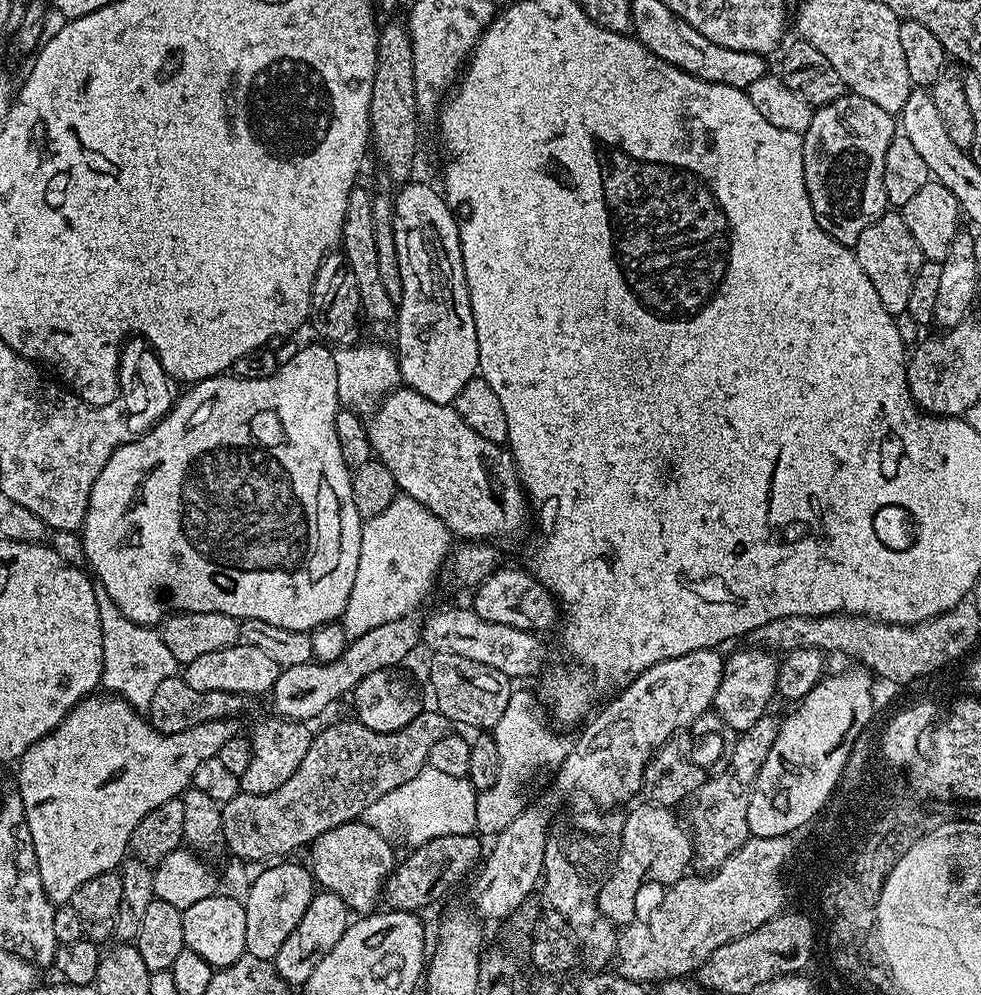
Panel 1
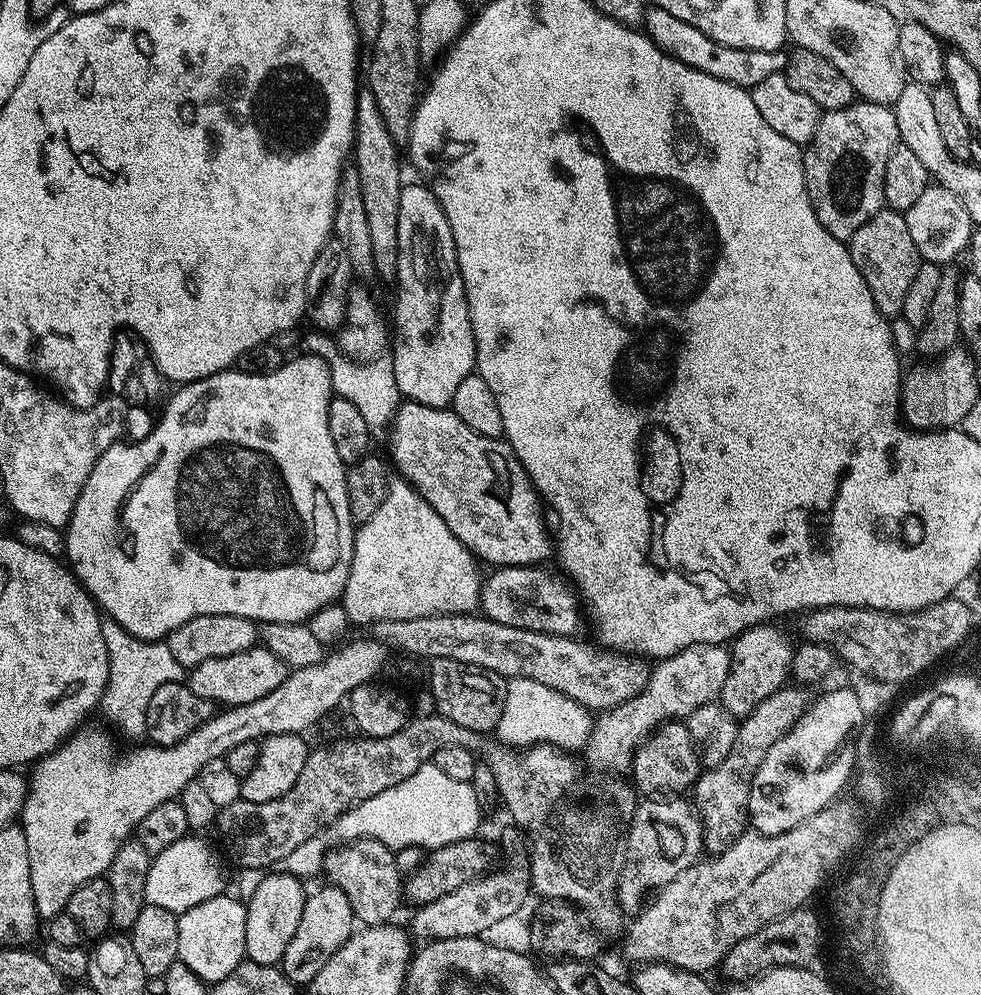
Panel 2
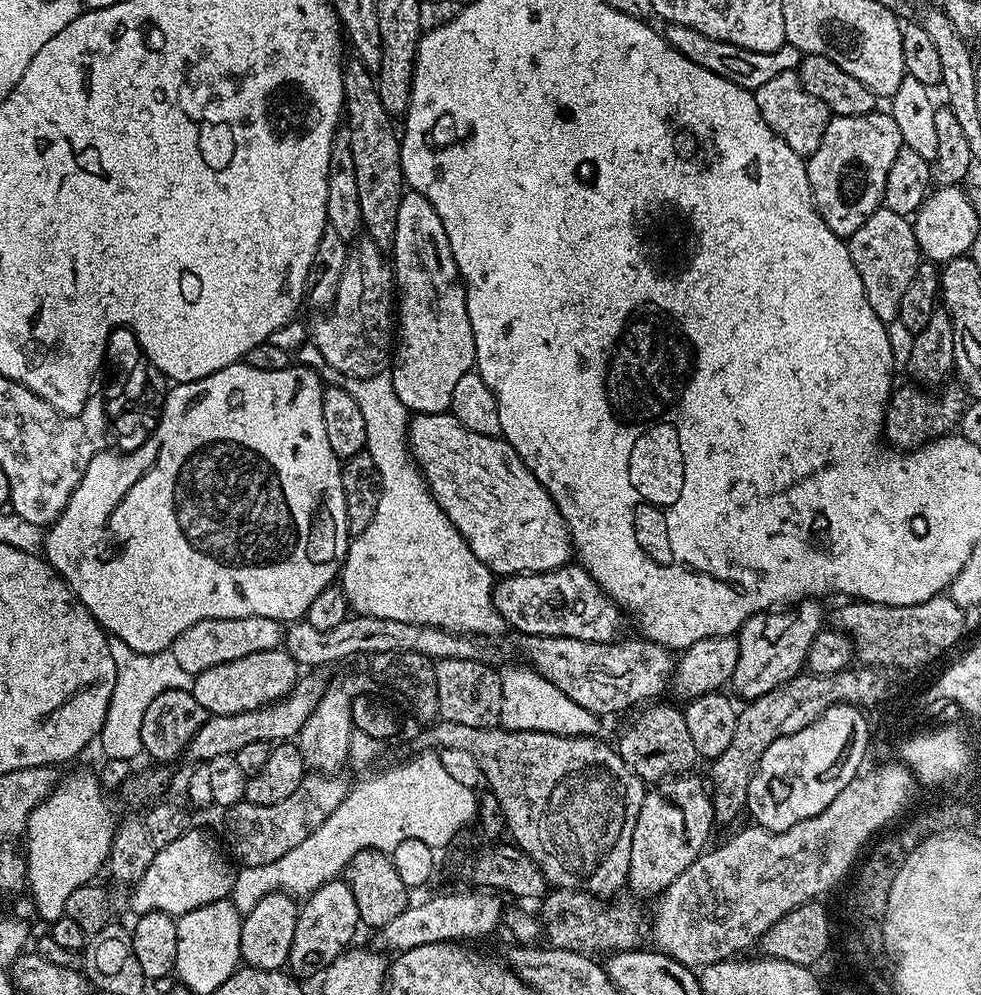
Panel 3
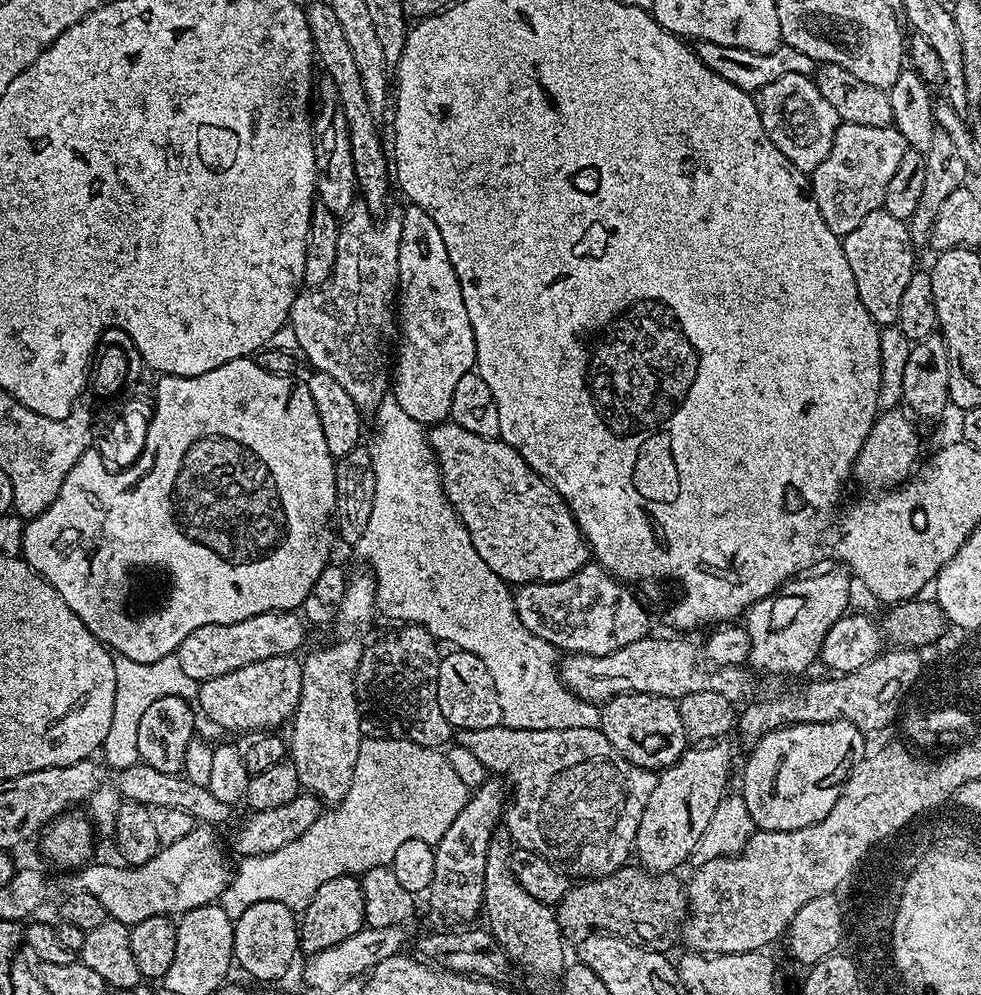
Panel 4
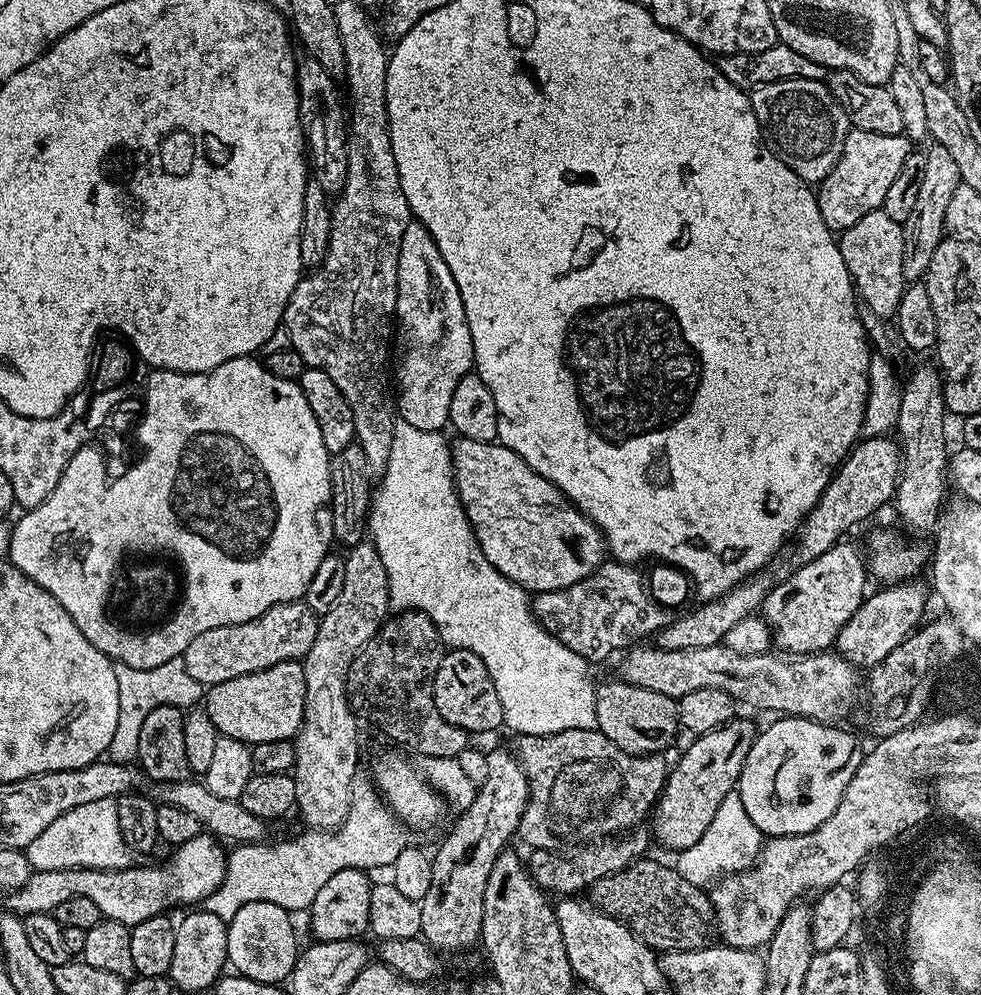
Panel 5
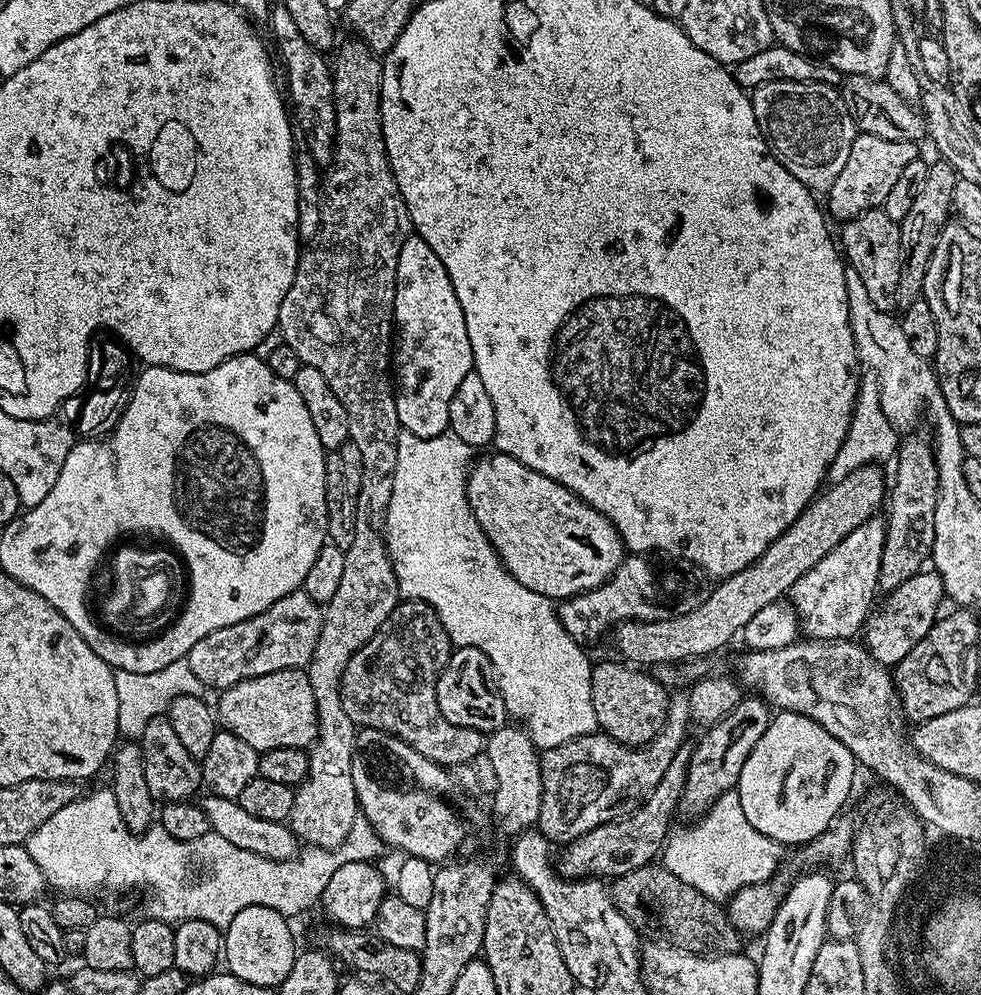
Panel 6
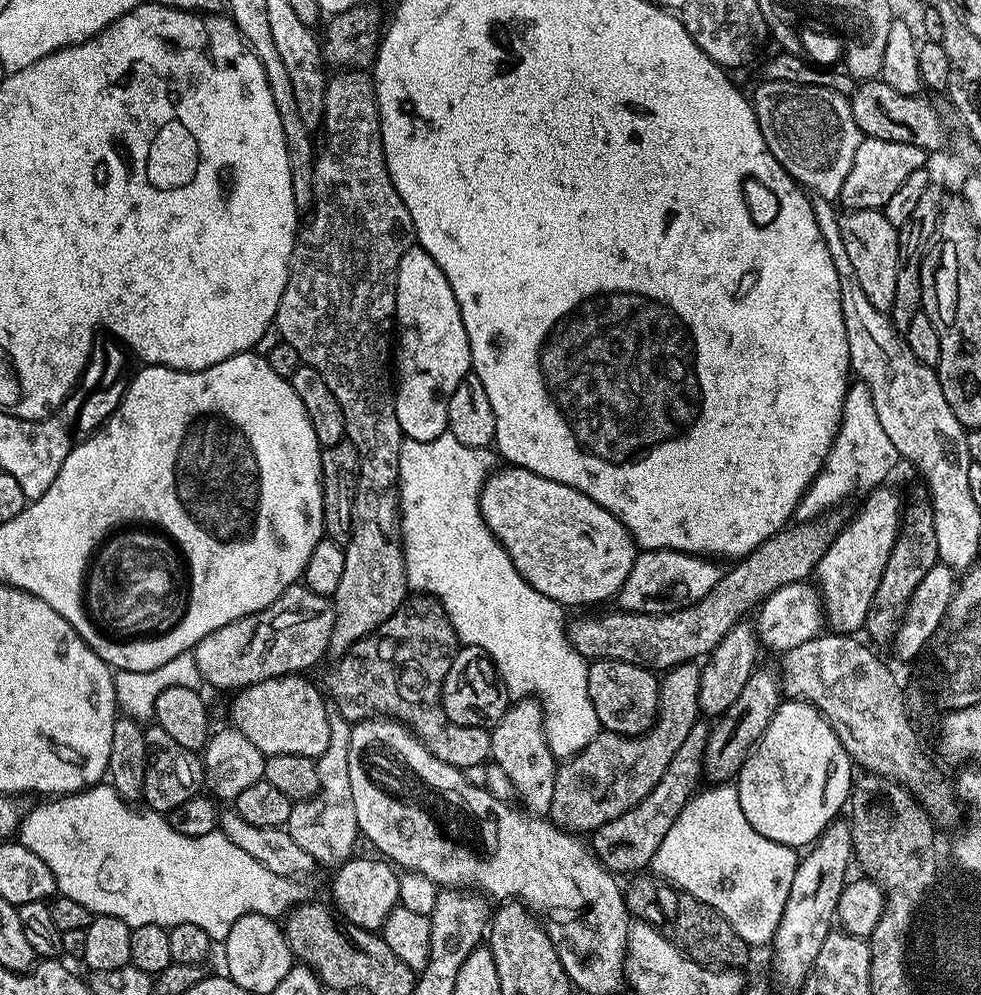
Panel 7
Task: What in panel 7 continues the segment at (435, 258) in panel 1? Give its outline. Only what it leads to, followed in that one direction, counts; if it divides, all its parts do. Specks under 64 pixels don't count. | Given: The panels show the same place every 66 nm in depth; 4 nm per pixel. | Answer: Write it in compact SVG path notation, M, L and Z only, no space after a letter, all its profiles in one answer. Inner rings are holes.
M422 247L407 248L398 262L394 320L398 325L398 332L400 328L400 353L397 356L395 353L394 356L394 372L398 377L394 388L398 426L407 439L433 440L448 431L450 394L454 394L458 382L462 382L462 378L472 372L472 355L454 290L450 290L450 282L446 282L446 274L442 274L438 262L434 262L434 258L430 258L430 254L426 254Z

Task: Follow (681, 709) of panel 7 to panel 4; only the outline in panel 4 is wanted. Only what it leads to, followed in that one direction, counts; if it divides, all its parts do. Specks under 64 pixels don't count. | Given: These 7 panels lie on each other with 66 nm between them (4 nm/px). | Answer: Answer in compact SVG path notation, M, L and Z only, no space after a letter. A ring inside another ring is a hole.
M501 722L498 726L490 726L486 730L457 731L454 740L455 743L474 750L478 762L482 762L482 766L488 769L489 773L503 778L510 785L510 799L506 804L506 823L516 846L542 854L547 860L563 868L572 878L599 880L602 876L612 876L618 869L629 863L636 847L636 835L638 826L642 822L642 810L646 810L646 802L650 802L650 793L656 785L657 773L651 768L634 766L634 762L622 758L622 754L618 754L618 750L614 750L614 746L608 741L606 734L599 728L525 728L523 726L507 728L507 723Z

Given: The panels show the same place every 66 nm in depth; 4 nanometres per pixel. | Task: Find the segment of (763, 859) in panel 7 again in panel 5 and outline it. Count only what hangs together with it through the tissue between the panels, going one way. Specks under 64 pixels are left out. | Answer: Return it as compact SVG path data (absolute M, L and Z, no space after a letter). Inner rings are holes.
M733 790L722 798L722 806L718 806L718 814L714 814L714 822L706 826L706 834L694 842L694 846L683 848L675 857L676 871L686 878L686 882L708 886L717 878L734 872L741 872L756 863L762 851L762 834L754 822L750 822L750 814L746 814L746 806L742 806L739 791Z

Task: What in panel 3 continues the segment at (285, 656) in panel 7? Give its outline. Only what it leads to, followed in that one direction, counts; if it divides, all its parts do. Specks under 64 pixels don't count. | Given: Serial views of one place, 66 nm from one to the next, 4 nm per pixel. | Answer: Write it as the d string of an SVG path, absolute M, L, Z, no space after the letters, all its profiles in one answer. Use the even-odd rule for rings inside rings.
M210 618L194 622L190 630L182 630L182 634L174 638L170 650L178 661L178 666L182 666L182 670L193 677L202 670L210 670L210 666L222 666L222 662L234 662L234 658L246 658L246 654L258 654L258 650L281 647L284 630L285 625L274 618Z

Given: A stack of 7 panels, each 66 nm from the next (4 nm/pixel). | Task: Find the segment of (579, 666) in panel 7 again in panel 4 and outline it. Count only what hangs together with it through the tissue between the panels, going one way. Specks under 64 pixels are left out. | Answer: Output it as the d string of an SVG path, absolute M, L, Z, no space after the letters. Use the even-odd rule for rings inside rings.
M386 394L382 398L380 405L374 409L375 416L377 422L380 423L380 429L377 430L376 437L370 441L374 474L376 475L374 478L374 510L370 513L370 523L366 526L366 534L362 534L360 541L354 545L354 552L357 552L369 564L365 565L370 569L372 578L376 582L376 607L379 615L381 617L383 615L389 616L390 619L400 620L396 622L403 622L404 624L419 624L437 642L444 643L445 640L446 643L452 644L448 646L455 646L459 651L469 652L478 658L482 658L486 662L486 670L490 670L490 674L494 678L494 690L498 690L498 702L505 710L510 710L511 715L513 712L516 716L524 716L523 727L599 728L600 708L588 700L580 699L564 684L558 671L558 650L556 647L550 642L530 634L530 630L526 630L526 626L522 626L512 601L513 589L502 578L498 578L498 574L494 574L494 570L490 570L490 566L486 566L486 562L482 562L478 550L474 550L474 542L470 542L470 534L466 530L466 526L458 519L451 502L444 493L444 487L440 481L440 468L436 464L436 455L432 453L432 447L428 444L428 432L425 425L414 422L414 418L410 418L410 414L406 414L406 410L402 406L398 406L396 397L392 394Z

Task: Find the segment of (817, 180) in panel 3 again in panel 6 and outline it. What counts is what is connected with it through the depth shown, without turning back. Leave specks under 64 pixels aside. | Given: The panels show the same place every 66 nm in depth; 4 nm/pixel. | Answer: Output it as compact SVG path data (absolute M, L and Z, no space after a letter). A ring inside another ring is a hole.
M863 134L857 135L854 146L850 146L850 158L846 158L846 166L842 166L842 171L838 173L838 178L834 178L834 182L830 185L826 193L828 199L828 208L826 204L826 212L833 221L840 220L839 222L847 222L852 220L858 214L869 212L871 208L879 208L886 202L886 194L890 194L890 190L894 187L894 182L898 182L898 177L902 174L902 170L906 170L906 166L910 166L910 162L918 159L918 152L916 152L917 145L911 140L891 140L890 138L878 138L877 136L866 136Z

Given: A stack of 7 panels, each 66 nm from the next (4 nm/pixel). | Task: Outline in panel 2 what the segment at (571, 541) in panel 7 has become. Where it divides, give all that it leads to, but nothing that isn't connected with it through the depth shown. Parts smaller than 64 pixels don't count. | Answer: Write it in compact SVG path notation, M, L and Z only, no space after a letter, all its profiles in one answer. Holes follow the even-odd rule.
M404 400L403 403L401 403L400 409L396 411L396 417L392 419L392 427L390 431L387 433L386 441L388 440L388 448L390 451L392 451L392 460L391 463L394 465L396 463L396 468L399 473L399 475L407 482L407 484L410 484L412 488L415 490L415 492L420 495L422 498L426 498L426 502L430 502L430 506L434 506L434 510L438 510L438 518L442 518L442 522L446 522L446 526L450 526L450 530L454 534L454 538L458 538L462 543L464 543L467 548L472 551L472 555L476 557L477 561L483 562L485 565L488 566L495 566L496 568L509 568L510 566L540 566L545 563L544 559L547 558L548 555L553 555L554 552L554 544L552 541L552 544L550 541L548 541L548 528L546 525L544 525L544 508L545 505L542 503L542 497L539 492L536 491L536 488L534 485L532 485L531 478L526 474L526 470L522 466L522 462L518 462L518 458L514 454L514 450L512 447L509 446L508 441L503 438L497 438L495 436L483 436L482 434L478 434L474 430L470 430L470 426L466 426L466 422L462 422L462 418L458 418L458 414L454 414L449 410L448 408L435 408L434 406L422 406L418 402L414 402L413 400Z

